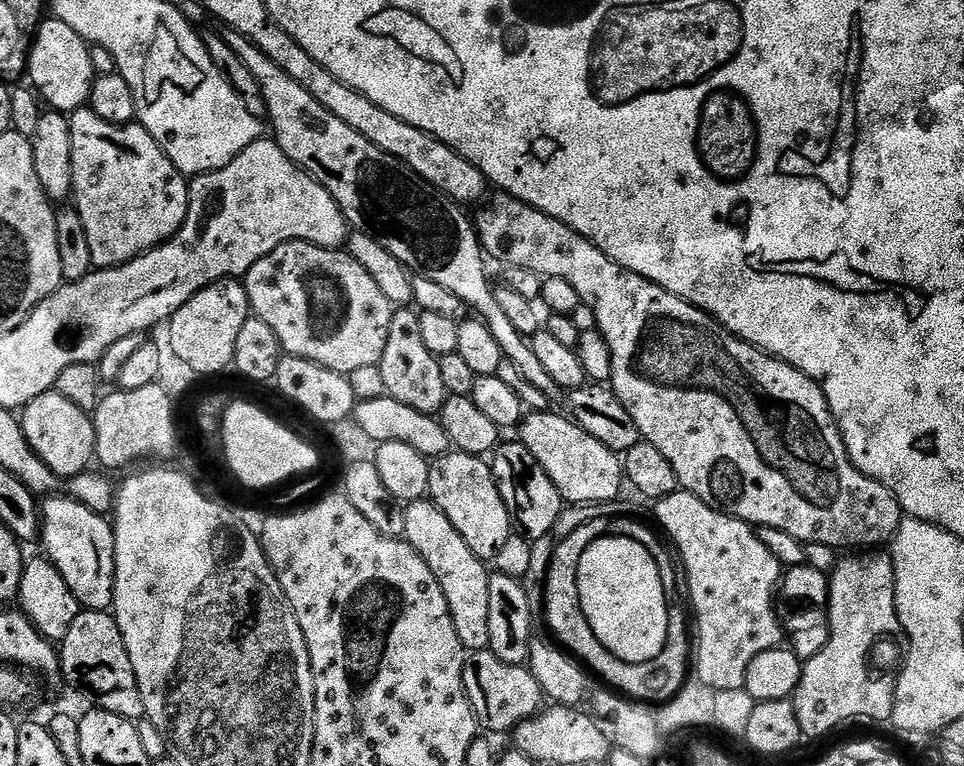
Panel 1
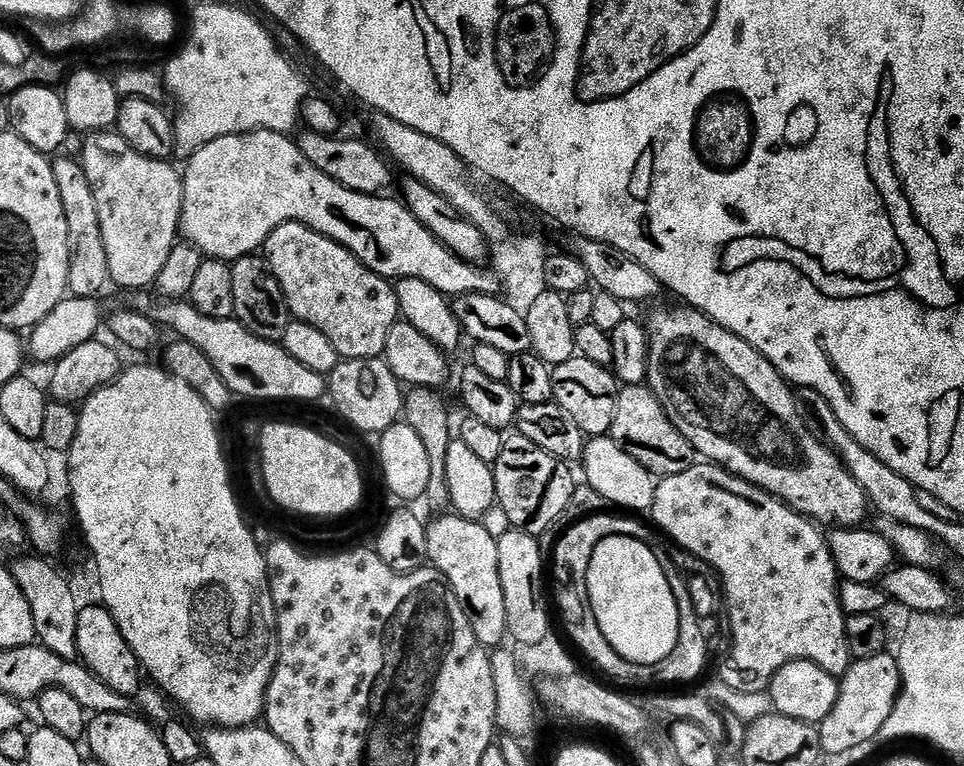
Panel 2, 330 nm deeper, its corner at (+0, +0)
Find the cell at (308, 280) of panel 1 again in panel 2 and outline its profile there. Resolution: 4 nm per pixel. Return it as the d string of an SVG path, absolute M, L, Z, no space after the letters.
M286 222L270 233L268 241L264 243L262 256L286 298L288 311L295 319L310 322L310 326L322 330L322 334L330 338L330 343L334 345L334 350L338 350L341 358L374 360L383 357L386 334L390 334L390 326L401 319L396 290L389 281L371 272L354 253L338 242L298 222Z

